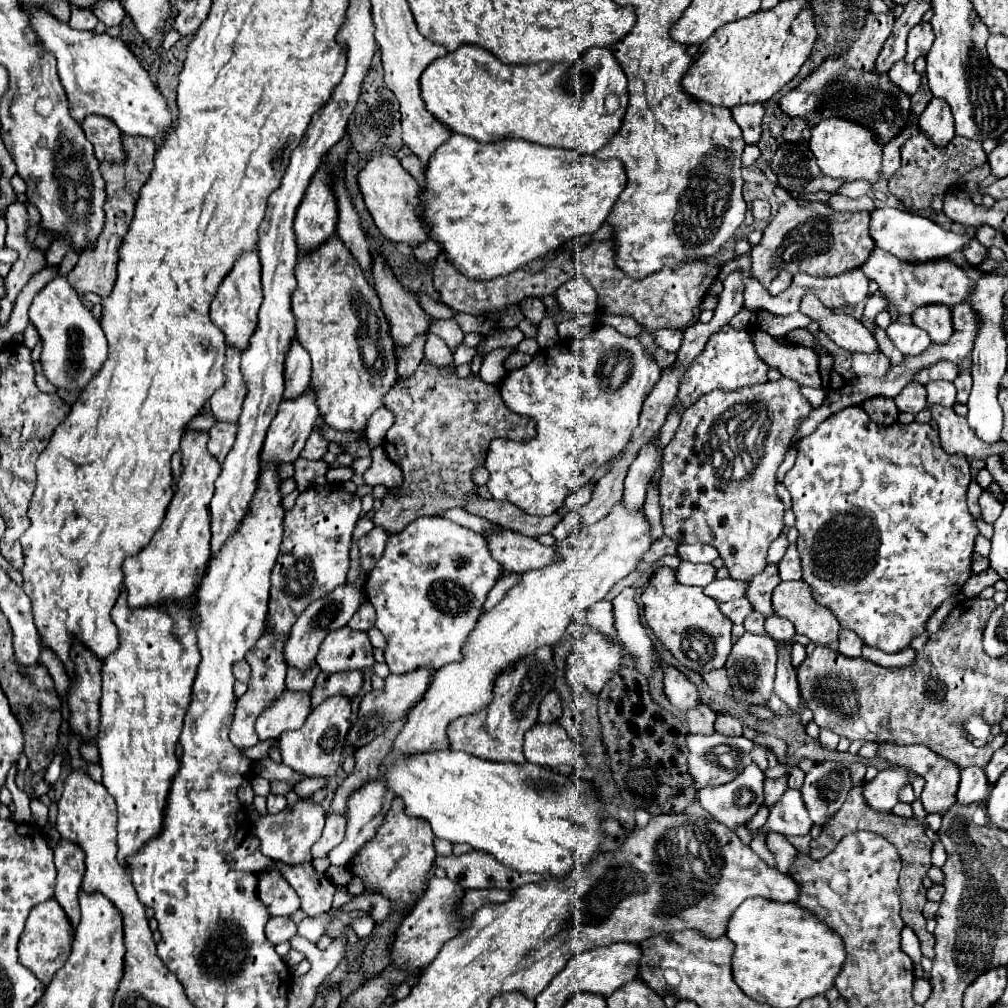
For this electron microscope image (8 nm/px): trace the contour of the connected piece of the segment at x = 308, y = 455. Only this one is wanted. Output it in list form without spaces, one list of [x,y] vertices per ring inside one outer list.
[[[314,430],[300,456],[306,460],[320,460],[326,454],[326,450],[328,450],[328,442],[324,442],[324,438],[320,438],[320,432]]]

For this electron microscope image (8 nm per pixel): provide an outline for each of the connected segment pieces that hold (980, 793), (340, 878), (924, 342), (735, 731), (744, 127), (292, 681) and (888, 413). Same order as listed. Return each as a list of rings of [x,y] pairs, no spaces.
[[[970,766],[960,772],[960,784],[958,784],[958,792],[956,792],[958,804],[966,806],[972,802],[986,800],[988,794],[990,794],[990,786],[988,786],[988,780],[984,778],[982,768]]]
[[[330,866],[328,873],[330,873],[331,881],[341,886],[346,886],[354,878],[354,874],[348,867]]]
[[[892,322],[886,328],[890,340],[894,342],[894,346],[902,352],[902,354],[910,354],[916,356],[920,354],[920,350],[926,350],[930,346],[930,338],[924,330],[920,330],[914,324],[900,324],[900,322]]]
[[[718,714],[714,728],[716,728],[716,732],[720,732],[724,736],[740,736],[742,734],[740,720],[734,716],[728,716],[728,714]]]
[[[764,104],[734,106],[730,108],[730,114],[732,114],[732,120],[740,126],[744,142],[756,144],[760,140],[760,122],[764,116]]]
[[[312,666],[312,670],[308,670],[308,674],[300,674],[298,670],[288,668],[286,674],[286,690],[290,692],[310,692],[314,686],[314,680],[318,676],[318,666]]]
[[[870,398],[868,402],[862,404],[866,414],[882,426],[890,426],[898,420],[898,406],[894,404],[892,398]]]

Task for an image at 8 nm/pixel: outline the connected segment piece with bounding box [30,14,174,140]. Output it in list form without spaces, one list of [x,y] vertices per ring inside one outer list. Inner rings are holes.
[[[36,14],[36,18],[30,18],[30,22],[42,46],[58,60],[58,76],[68,94],[72,118],[82,122],[88,114],[108,116],[122,134],[146,136],[150,140],[158,140],[158,136],[164,138],[174,126],[166,98],[120,38],[74,30],[68,24],[60,26],[60,22],[44,18],[44,14]]]

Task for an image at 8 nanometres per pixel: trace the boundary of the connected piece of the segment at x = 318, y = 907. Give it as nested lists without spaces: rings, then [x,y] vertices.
[[[310,862],[308,866],[276,866],[276,868],[282,870],[284,878],[296,890],[300,898],[300,908],[308,916],[320,916],[324,912],[330,912],[336,886],[324,874],[318,874]]]

